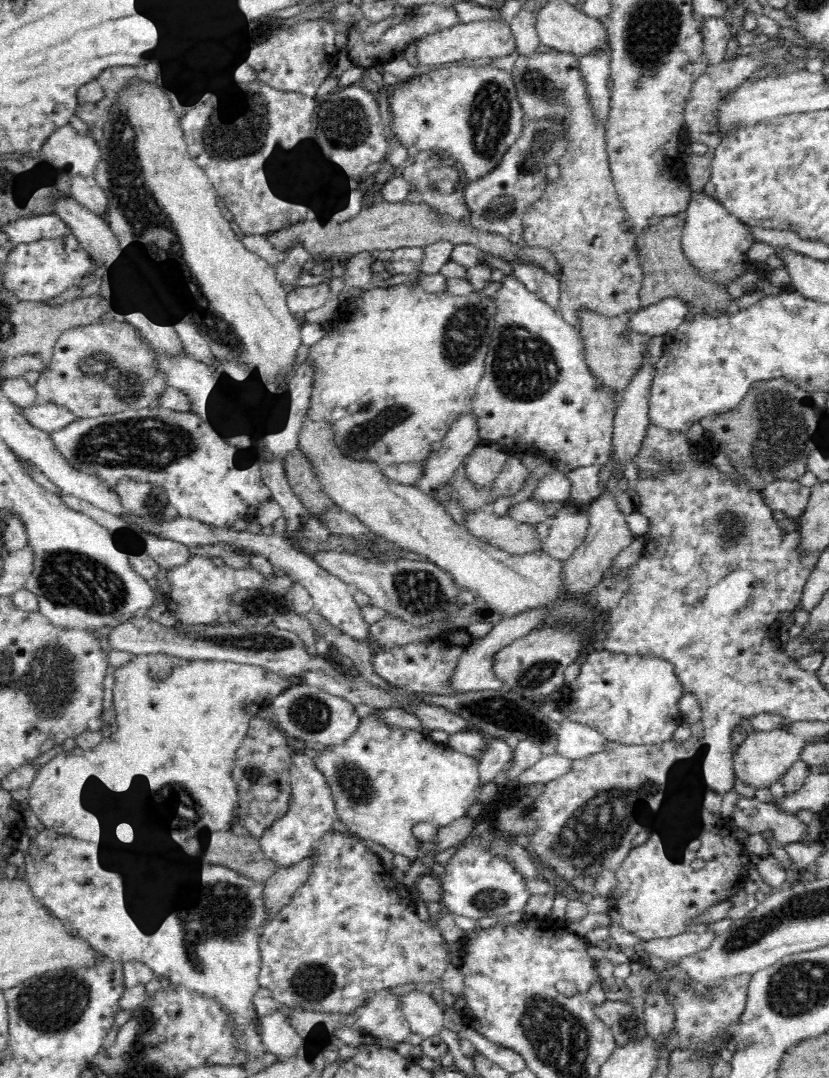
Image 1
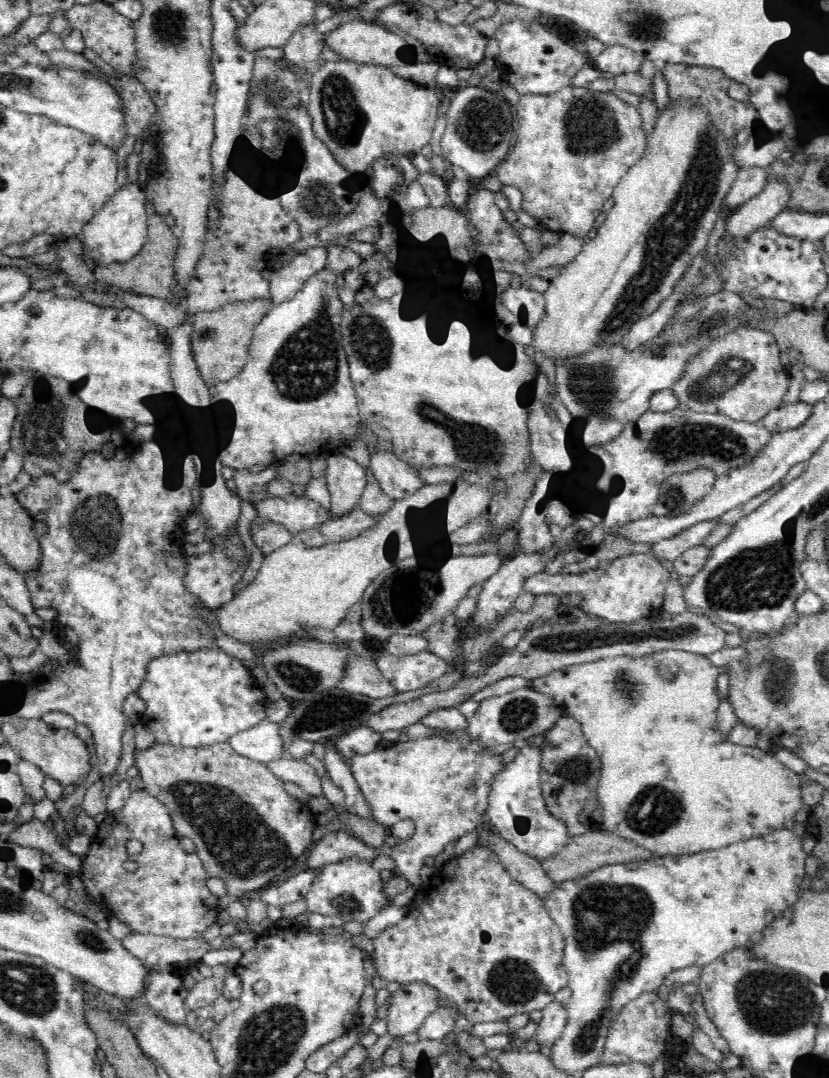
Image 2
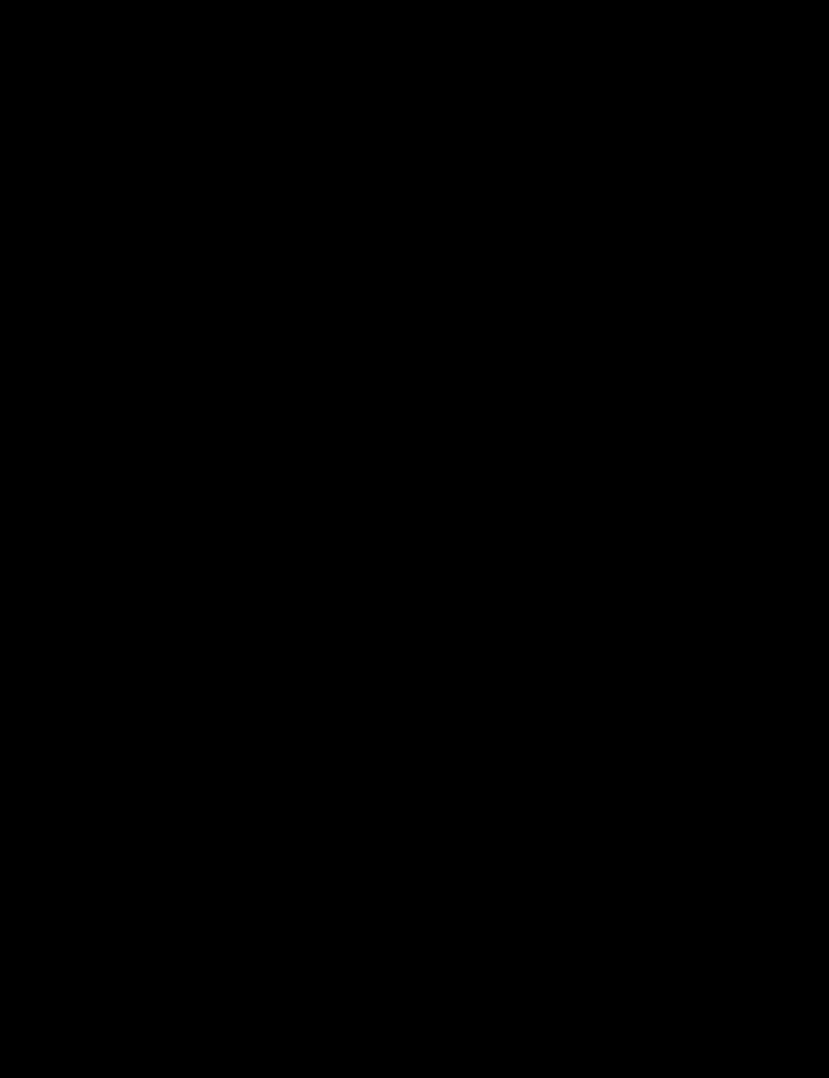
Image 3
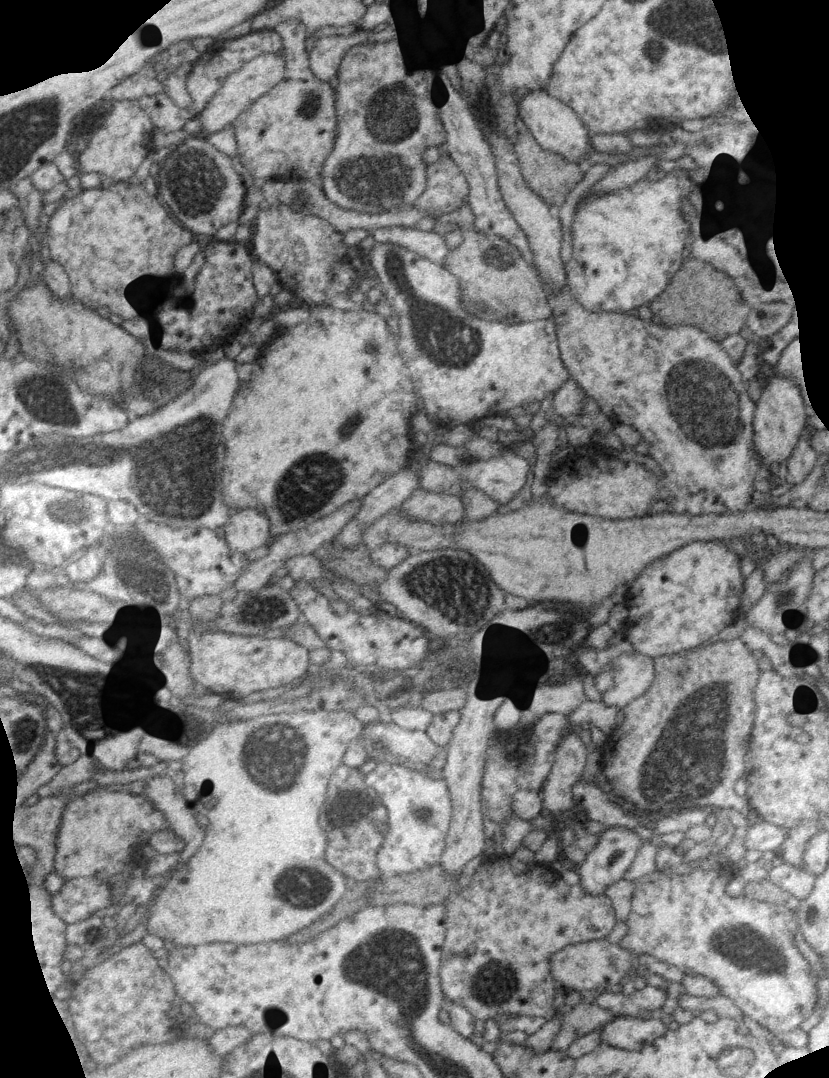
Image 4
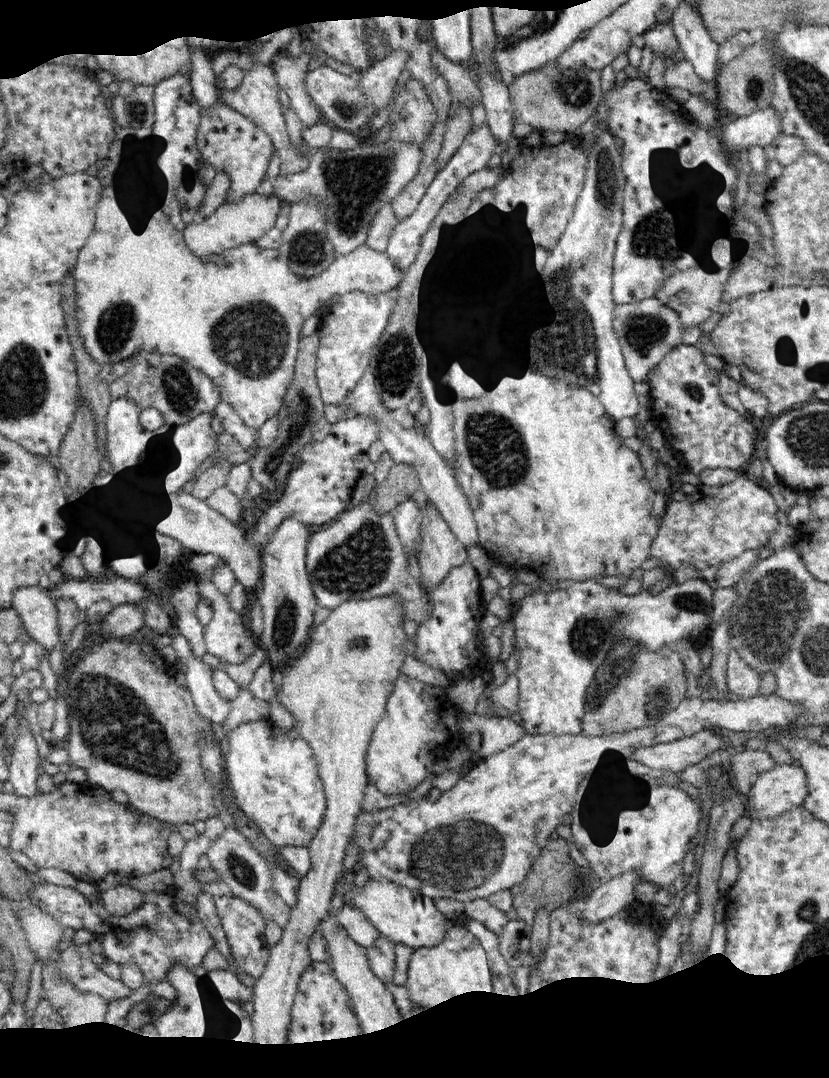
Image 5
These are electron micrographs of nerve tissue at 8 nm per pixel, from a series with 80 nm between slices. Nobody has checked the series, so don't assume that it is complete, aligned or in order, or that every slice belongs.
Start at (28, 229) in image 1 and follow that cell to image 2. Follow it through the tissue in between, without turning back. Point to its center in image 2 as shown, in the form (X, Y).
(810, 227)

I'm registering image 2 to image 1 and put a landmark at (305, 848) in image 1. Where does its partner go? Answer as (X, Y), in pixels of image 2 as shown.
(523, 848)

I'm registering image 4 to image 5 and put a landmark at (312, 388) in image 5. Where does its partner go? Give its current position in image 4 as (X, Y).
(302, 683)

